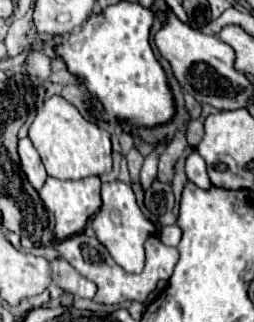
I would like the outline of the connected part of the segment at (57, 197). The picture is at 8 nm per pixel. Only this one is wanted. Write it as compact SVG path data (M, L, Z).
M47 177L45 185L39 189L39 197L43 199L45 207L55 215L55 235L57 239L67 239L79 231L83 231L85 223L97 213L101 207L101 197L99 197L99 187L101 179L99 177L85 177L79 181L61 181L55 177Z

